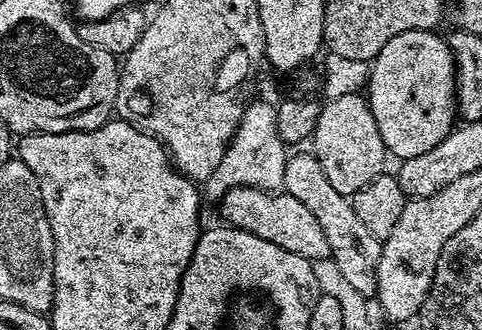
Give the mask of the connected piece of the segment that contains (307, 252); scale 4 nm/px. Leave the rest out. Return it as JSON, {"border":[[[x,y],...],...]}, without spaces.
{"border":[[[244,187],[227,193],[220,202],[222,217],[227,226],[243,229],[249,233],[260,235],[260,239],[268,239],[276,243],[276,247],[284,247],[284,251],[292,251],[311,261],[322,263],[331,256],[332,250],[328,243],[328,235],[324,235],[324,227],[320,225],[316,215],[308,211],[300,199],[285,191],[253,189]]]}

